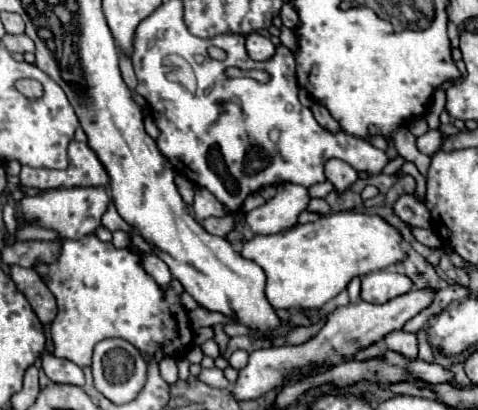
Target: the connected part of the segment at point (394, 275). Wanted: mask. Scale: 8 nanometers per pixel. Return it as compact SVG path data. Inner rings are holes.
M377 270L361 278L361 298L369 304L383 304L395 296L407 294L411 288L411 278L399 272Z

